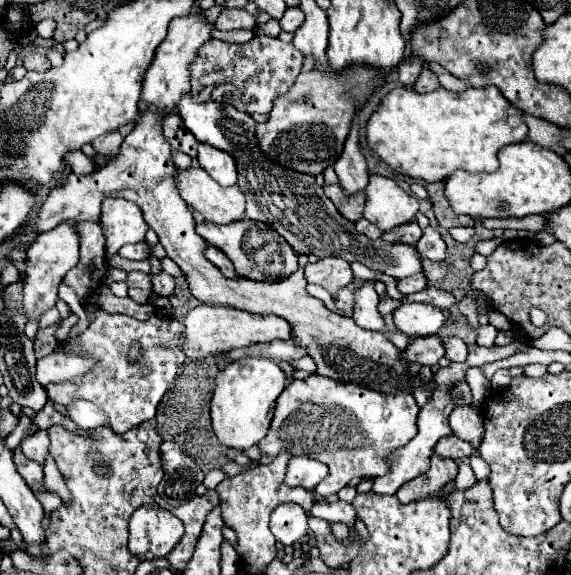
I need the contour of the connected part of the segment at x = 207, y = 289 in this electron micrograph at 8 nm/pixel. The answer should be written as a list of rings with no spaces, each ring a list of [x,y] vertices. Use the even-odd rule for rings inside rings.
[[[155,106],[147,108],[131,134],[125,136],[121,152],[107,166],[95,170],[87,176],[67,174],[61,184],[57,184],[47,200],[43,202],[37,218],[27,230],[47,232],[65,220],[83,222],[99,220],[101,198],[117,196],[133,200],[145,214],[145,222],[157,232],[167,256],[183,270],[191,294],[203,304],[233,306],[253,314],[275,314],[289,322],[293,342],[307,350],[317,364],[317,374],[333,378],[341,384],[359,384],[381,394],[413,394],[421,384],[421,374],[409,374],[409,364],[401,360],[401,352],[381,334],[369,332],[355,324],[353,318],[345,318],[337,312],[325,308],[317,298],[311,298],[305,290],[303,266],[299,266],[291,276],[277,282],[255,282],[255,280],[229,280],[225,278],[207,258],[207,242],[195,232],[195,220],[191,208],[181,198],[175,182],[177,166],[173,162],[173,150],[163,136],[163,116]]]

